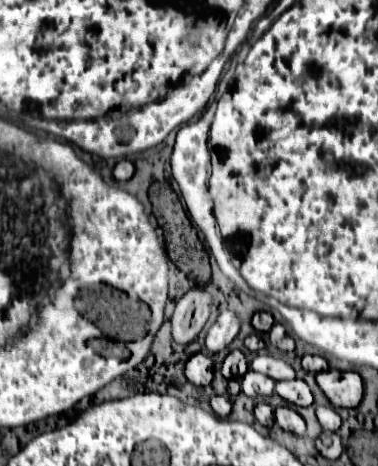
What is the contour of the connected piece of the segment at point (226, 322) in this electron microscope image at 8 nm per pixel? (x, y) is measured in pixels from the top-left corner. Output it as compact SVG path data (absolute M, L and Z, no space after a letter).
M222 311L218 319L212 323L212 327L206 333L206 347L208 351L216 353L222 351L226 345L232 343L232 339L240 331L240 317L234 311Z

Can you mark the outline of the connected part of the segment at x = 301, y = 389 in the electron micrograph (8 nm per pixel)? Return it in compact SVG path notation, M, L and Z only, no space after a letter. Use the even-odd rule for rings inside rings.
M302 379L278 381L278 383L276 383L276 393L278 393L284 401L288 401L288 403L292 403L292 405L308 407L308 405L312 405L312 401L314 401L308 383L302 381Z

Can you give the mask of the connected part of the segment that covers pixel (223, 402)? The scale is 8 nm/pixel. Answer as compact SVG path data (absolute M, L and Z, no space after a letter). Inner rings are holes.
M214 395L214 397L210 399L210 405L212 405L212 409L216 411L216 415L220 415L220 417L226 417L226 415L230 413L230 409L232 409L230 399L228 399L226 395Z

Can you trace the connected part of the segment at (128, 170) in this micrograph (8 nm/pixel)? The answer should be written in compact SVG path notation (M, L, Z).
M122 159L122 161L116 163L116 167L114 167L114 179L116 179L118 183L128 181L132 175L134 175L134 163L132 163L132 161Z

